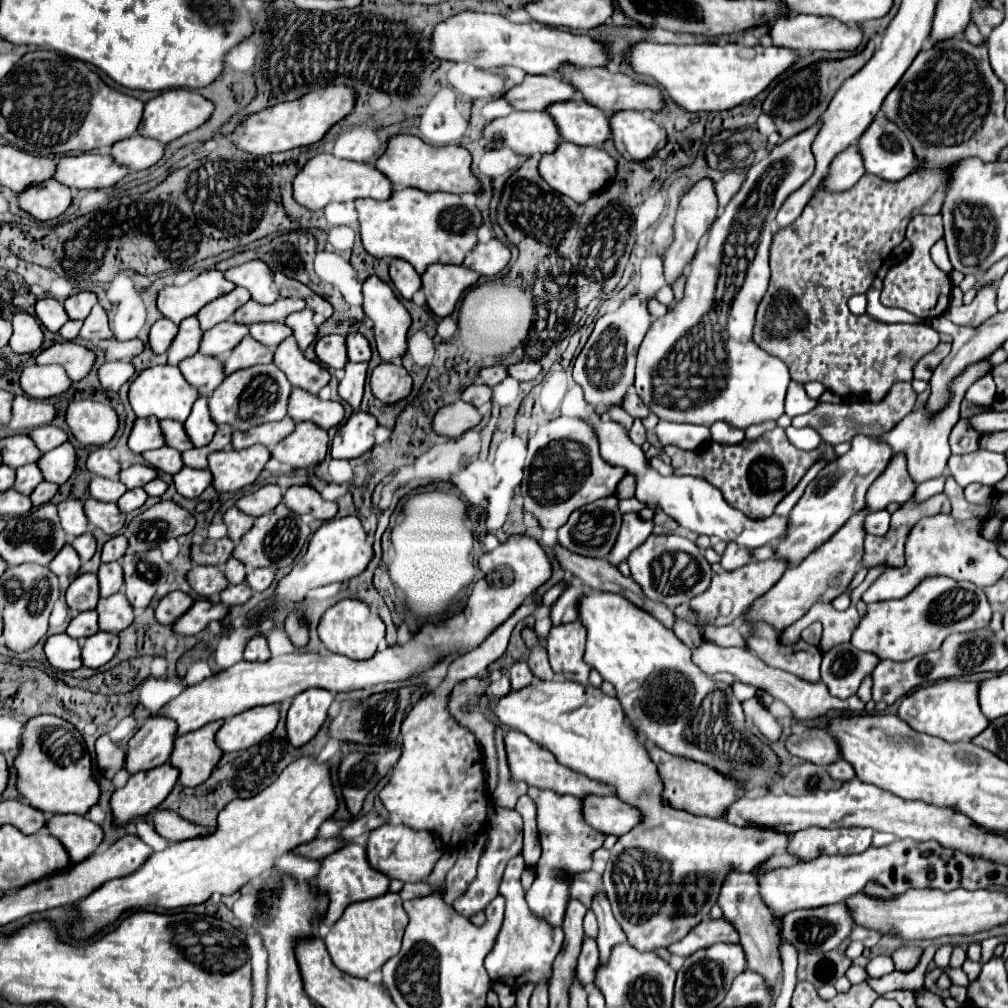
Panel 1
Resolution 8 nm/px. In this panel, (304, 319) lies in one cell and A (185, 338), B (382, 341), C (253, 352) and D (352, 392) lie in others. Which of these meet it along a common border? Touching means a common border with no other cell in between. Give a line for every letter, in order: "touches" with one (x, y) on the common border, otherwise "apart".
A: apart
B: apart
C: apart
D: apart

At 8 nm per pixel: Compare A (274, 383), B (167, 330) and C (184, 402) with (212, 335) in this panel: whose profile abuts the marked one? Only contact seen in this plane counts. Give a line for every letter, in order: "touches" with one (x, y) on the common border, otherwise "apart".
A: apart
B: apart
C: apart

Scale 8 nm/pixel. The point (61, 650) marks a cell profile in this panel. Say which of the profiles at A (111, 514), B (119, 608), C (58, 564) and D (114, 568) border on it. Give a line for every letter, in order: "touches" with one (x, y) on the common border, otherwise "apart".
A: apart
B: apart
C: apart
D: apart

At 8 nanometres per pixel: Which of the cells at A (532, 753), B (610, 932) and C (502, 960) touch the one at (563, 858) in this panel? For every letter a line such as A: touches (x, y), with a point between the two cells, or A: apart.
A: touches (555, 791)
B: apart
C: touches (537, 914)

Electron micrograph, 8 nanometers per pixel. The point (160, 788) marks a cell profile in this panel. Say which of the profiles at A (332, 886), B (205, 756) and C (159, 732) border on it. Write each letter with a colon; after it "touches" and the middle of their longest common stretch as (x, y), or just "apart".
A: apart
B: touches (178, 769)
C: touches (150, 768)

